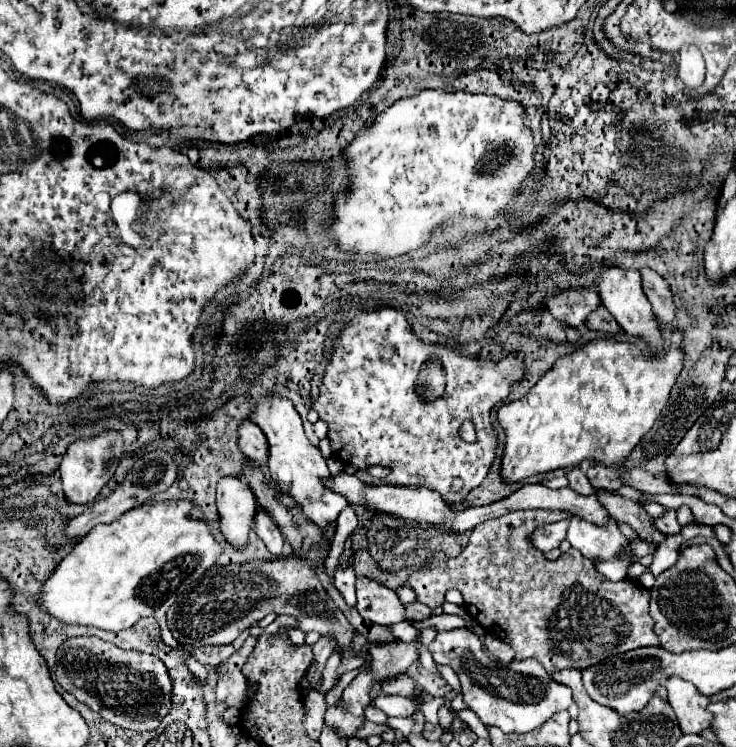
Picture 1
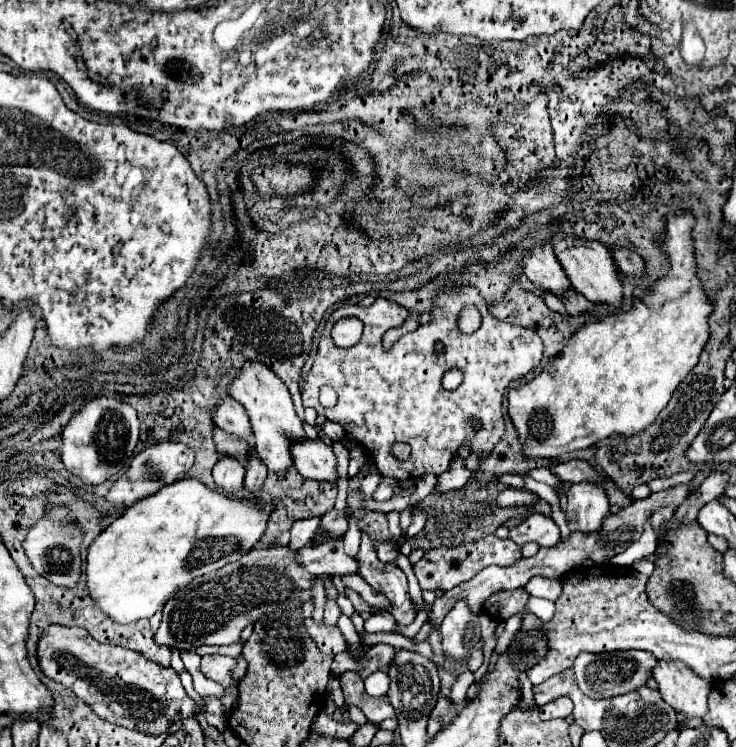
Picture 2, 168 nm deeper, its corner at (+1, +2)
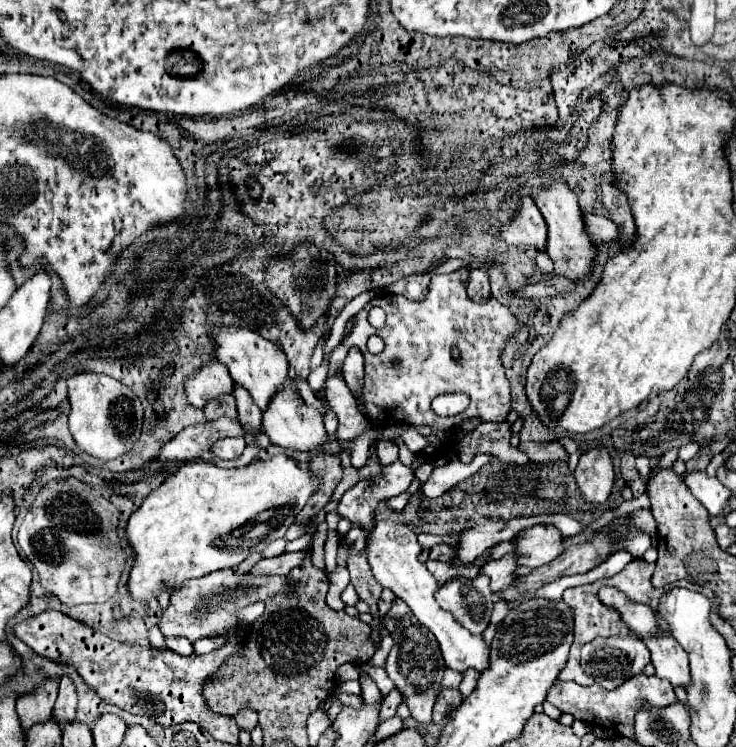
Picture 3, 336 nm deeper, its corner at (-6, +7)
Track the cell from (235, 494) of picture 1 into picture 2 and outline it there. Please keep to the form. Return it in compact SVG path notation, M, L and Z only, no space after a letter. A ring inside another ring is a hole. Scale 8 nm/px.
M220 456L214 464L212 476L216 486L220 486L224 492L238 492L242 488L244 480L244 464L234 456Z

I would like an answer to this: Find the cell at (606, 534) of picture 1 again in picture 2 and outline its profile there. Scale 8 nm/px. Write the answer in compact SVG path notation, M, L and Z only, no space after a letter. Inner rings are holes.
M572 484L568 490L566 520L570 530L596 532L610 512L606 492L598 484Z

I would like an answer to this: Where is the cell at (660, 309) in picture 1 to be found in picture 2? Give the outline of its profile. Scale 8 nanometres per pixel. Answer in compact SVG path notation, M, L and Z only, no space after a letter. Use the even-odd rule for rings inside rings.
M610 248L610 252L612 252L614 264L620 266L624 274L634 274L634 276L644 274L644 262L636 252L626 250L626 248Z

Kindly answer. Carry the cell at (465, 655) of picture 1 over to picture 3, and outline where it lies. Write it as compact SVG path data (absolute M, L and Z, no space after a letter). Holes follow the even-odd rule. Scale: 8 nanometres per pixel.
M477 575L475 579L451 579L439 587L437 603L469 633L479 635L487 629L493 609L489 579L485 579L485 575Z

